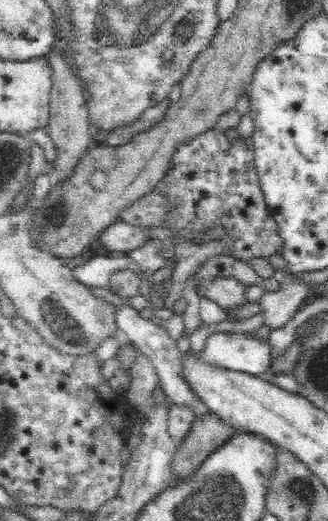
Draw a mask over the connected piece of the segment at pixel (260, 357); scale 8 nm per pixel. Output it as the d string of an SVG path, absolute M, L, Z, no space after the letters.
M256 331L215 332L204 346L206 356L222 366L247 371L256 376L269 370L274 345Z

